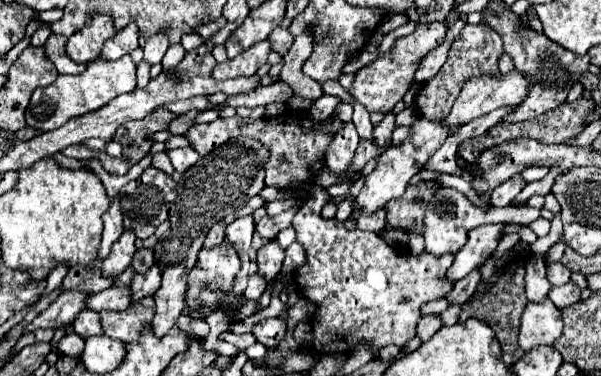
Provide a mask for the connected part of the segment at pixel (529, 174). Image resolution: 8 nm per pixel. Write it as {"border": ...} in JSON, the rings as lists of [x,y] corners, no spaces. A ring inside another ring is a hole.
{"border":[[[532,166],[521,172],[527,183],[542,180],[549,173],[545,166]]]}

